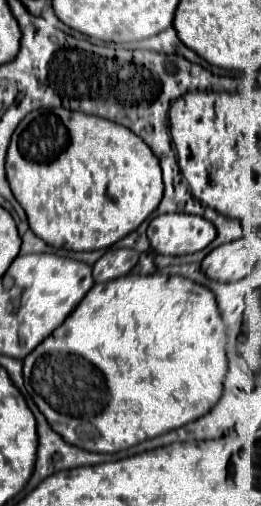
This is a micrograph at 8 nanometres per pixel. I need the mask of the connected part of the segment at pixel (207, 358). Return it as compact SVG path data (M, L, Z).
M128 274L128 276L122 276L114 282L94 284L92 290L78 304L74 314L24 358L24 378L26 378L28 388L34 394L32 398L34 398L36 406L42 410L42 414L48 418L50 426L66 442L80 446L84 450L90 450L90 452L114 454L114 452L132 448L144 440L150 440L150 438L156 438L156 436L166 434L170 430L176 430L188 422L194 422L196 418L204 416L210 408L214 408L224 392L224 380L226 380L226 372L228 372L226 342L228 342L228 328L226 328L226 322L220 314L216 294L212 290L208 290L206 286L198 286L196 282L192 282L184 276L168 276L168 280L164 280L164 284L162 284L162 274L150 274L150 276Z

